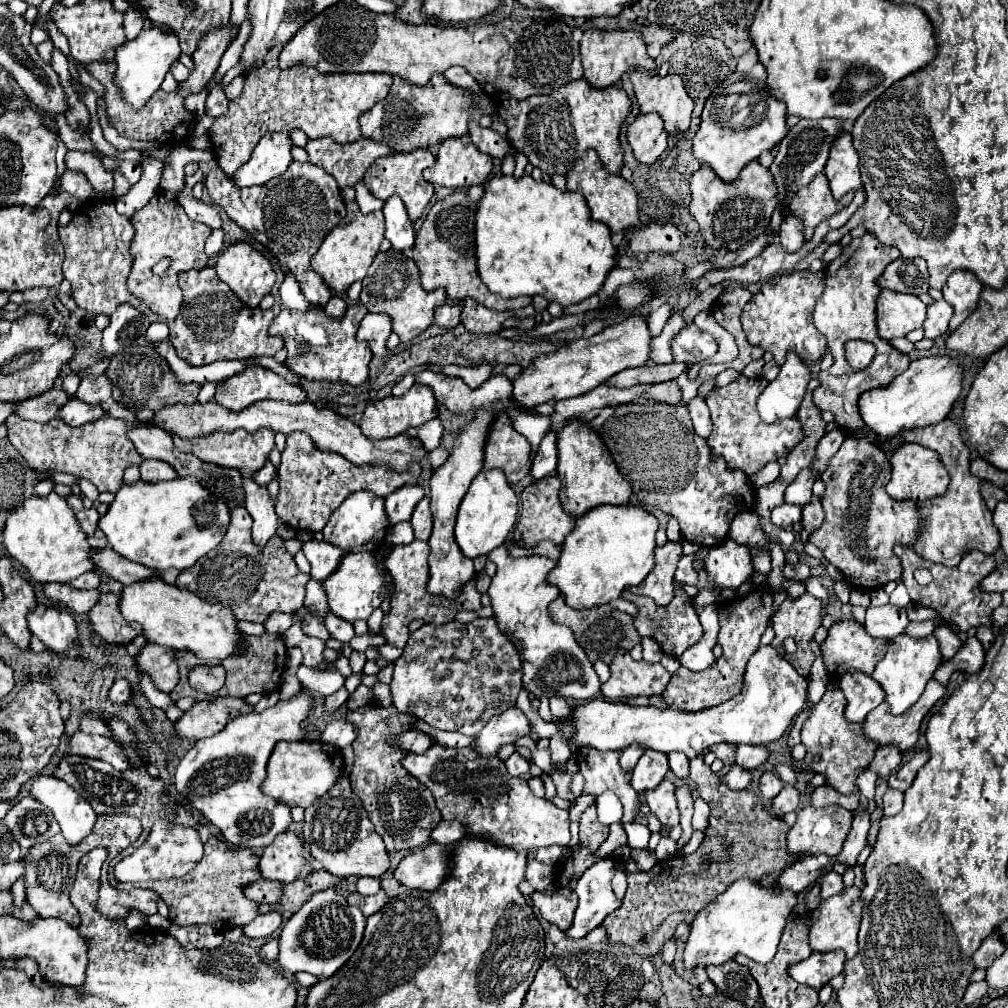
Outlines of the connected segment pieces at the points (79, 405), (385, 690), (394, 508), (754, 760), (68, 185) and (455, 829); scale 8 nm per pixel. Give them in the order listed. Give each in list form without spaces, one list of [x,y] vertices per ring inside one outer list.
[[[70,399],[60,411],[60,419],[66,419],[66,423],[72,427],[80,427],[80,425],[94,421],[94,419],[100,419],[104,415],[106,413],[102,413],[102,409],[98,405],[84,403],[80,399]]]
[[[376,683],[374,685],[374,701],[382,707],[388,707],[392,705],[392,699],[390,699],[390,687],[384,685],[384,683]]]
[[[420,485],[414,487],[402,487],[402,491],[394,491],[386,497],[386,513],[392,523],[410,521],[414,507],[424,497],[424,489]]]
[[[739,744],[736,752],[736,763],[745,769],[755,769],[765,763],[768,749],[764,746]]]
[[[64,171],[64,173],[60,175],[58,183],[60,183],[60,191],[70,193],[70,195],[76,195],[76,197],[80,197],[82,201],[86,201],[86,199],[90,199],[90,197],[94,195],[92,185],[88,183],[86,175],[80,173],[80,171]]]
[[[442,821],[434,831],[432,839],[440,845],[454,845],[464,837],[464,827],[458,821]]]

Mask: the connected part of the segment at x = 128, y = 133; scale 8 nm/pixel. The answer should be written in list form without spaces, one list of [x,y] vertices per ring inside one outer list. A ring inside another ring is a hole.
[[[106,61],[106,63],[88,63],[86,69],[106,87],[106,107],[108,107],[108,119],[110,125],[116,127],[116,131],[126,137],[126,139],[134,139],[134,141],[158,141],[162,145],[174,145],[174,143],[182,143],[188,137],[188,127],[194,121],[194,113],[190,113],[184,105],[184,97],[178,93],[166,93],[166,91],[158,91],[154,93],[154,97],[142,107],[142,109],[134,109],[130,107],[130,103],[126,103],[122,99],[122,93],[118,91],[118,87],[114,87],[114,69],[116,63],[114,61]]]

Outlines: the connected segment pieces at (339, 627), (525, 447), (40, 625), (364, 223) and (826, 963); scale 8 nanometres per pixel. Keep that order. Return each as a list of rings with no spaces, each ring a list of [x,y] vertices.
[[[334,613],[326,615],[324,623],[326,623],[328,631],[332,633],[332,637],[338,639],[338,641],[342,641],[342,643],[344,643],[344,641],[350,641],[350,639],[354,637],[354,627],[352,627],[352,623],[346,623],[344,619],[338,619]]]
[[[502,413],[488,435],[484,449],[484,471],[502,469],[510,483],[522,481],[530,471],[532,447],[524,435],[514,431],[510,417]]]
[[[38,603],[28,615],[28,627],[54,653],[70,653],[68,641],[78,639],[74,617],[68,611],[58,611],[54,605]]]
[[[350,201],[350,203],[346,203],[346,217],[344,217],[344,221],[326,235],[326,239],[320,245],[318,253],[312,257],[312,269],[318,275],[322,275],[324,283],[334,293],[342,293],[354,281],[362,281],[366,277],[370,263],[374,261],[374,257],[380,251],[382,239],[384,239],[382,211],[374,211],[374,213],[364,215],[358,209],[358,203],[356,201]]]
[[[830,951],[830,953],[812,953],[802,963],[790,965],[790,977],[798,983],[810,985],[816,991],[822,989],[832,977],[840,975],[844,971],[846,955],[842,951]]]

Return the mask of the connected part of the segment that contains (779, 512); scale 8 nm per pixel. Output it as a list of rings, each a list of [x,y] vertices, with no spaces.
[[[784,503],[784,505],[774,507],[774,511],[772,511],[772,523],[782,529],[790,529],[798,521],[802,521],[802,507],[798,507],[798,505]]]

